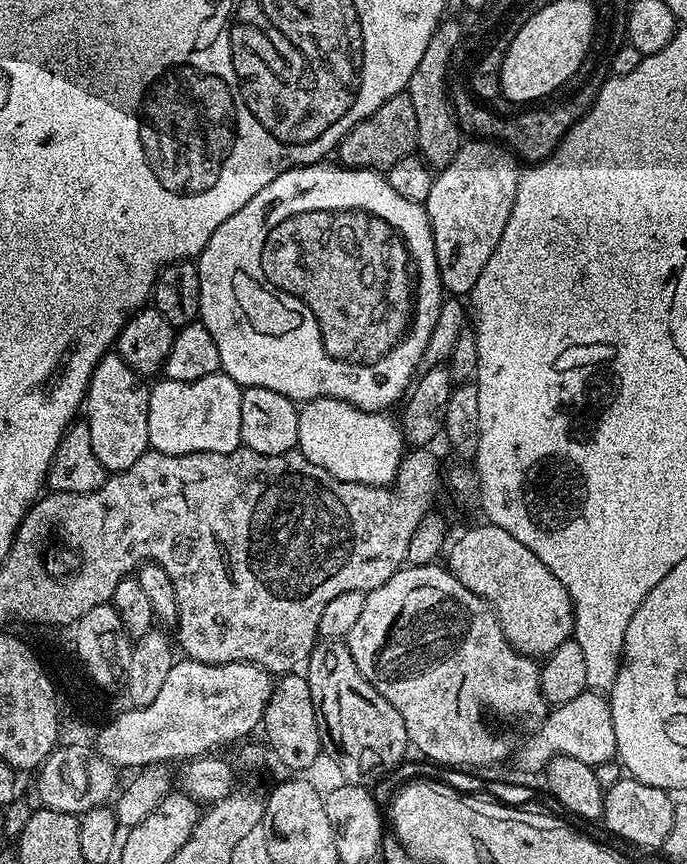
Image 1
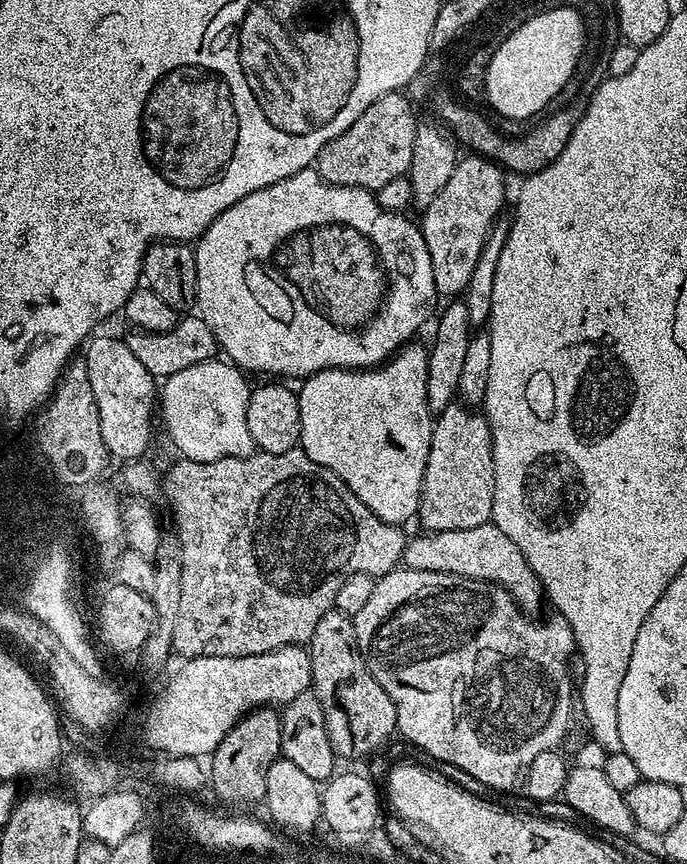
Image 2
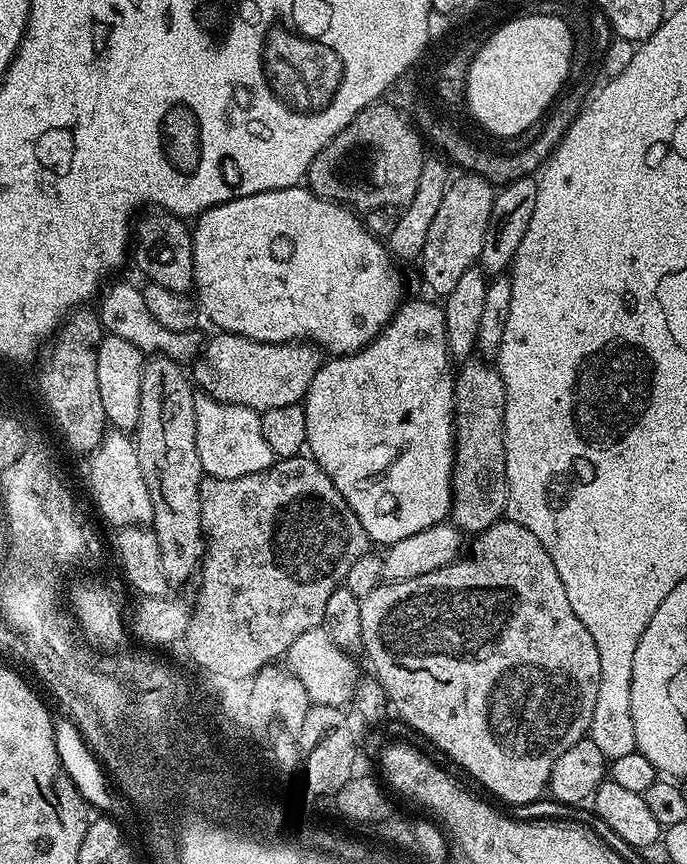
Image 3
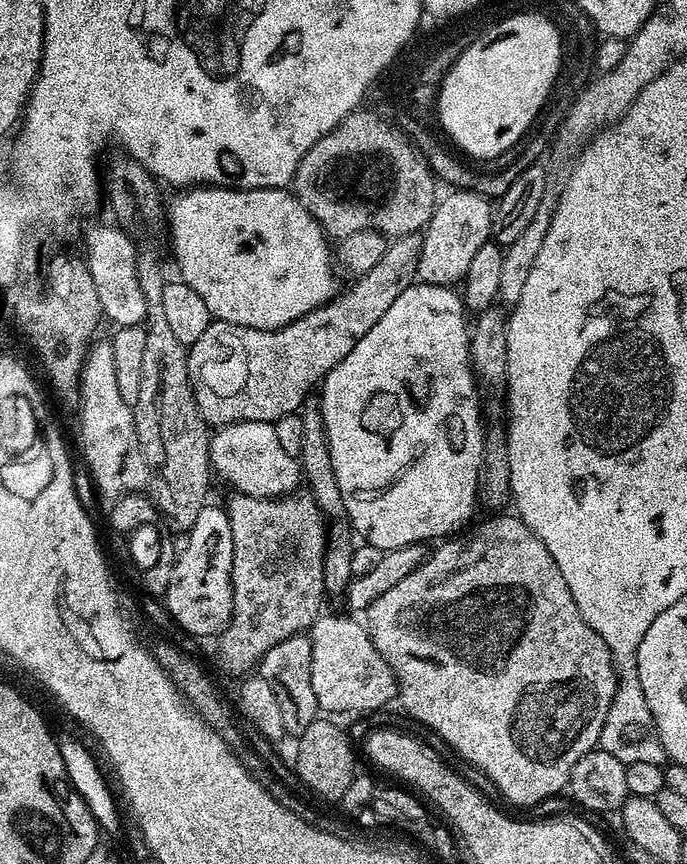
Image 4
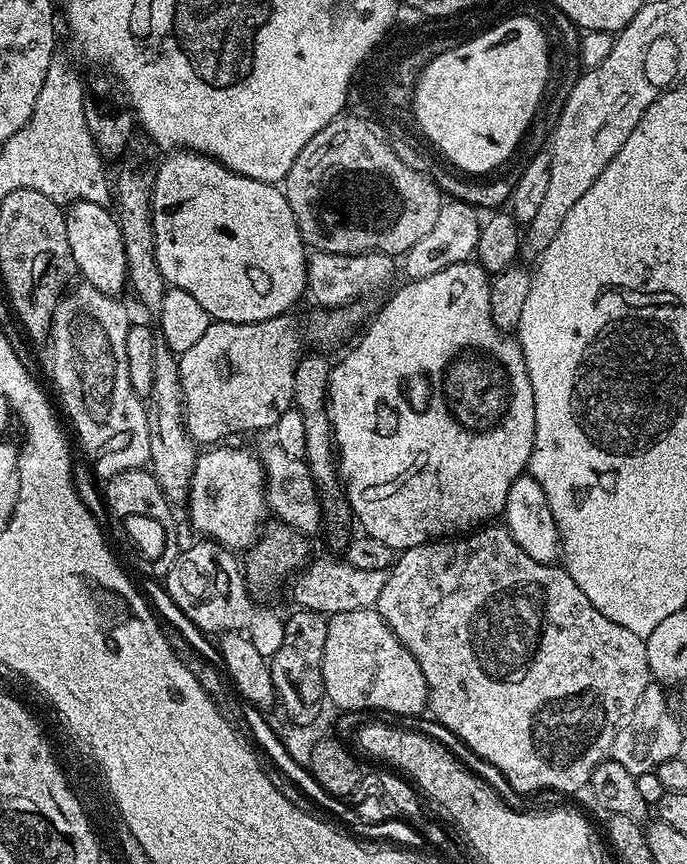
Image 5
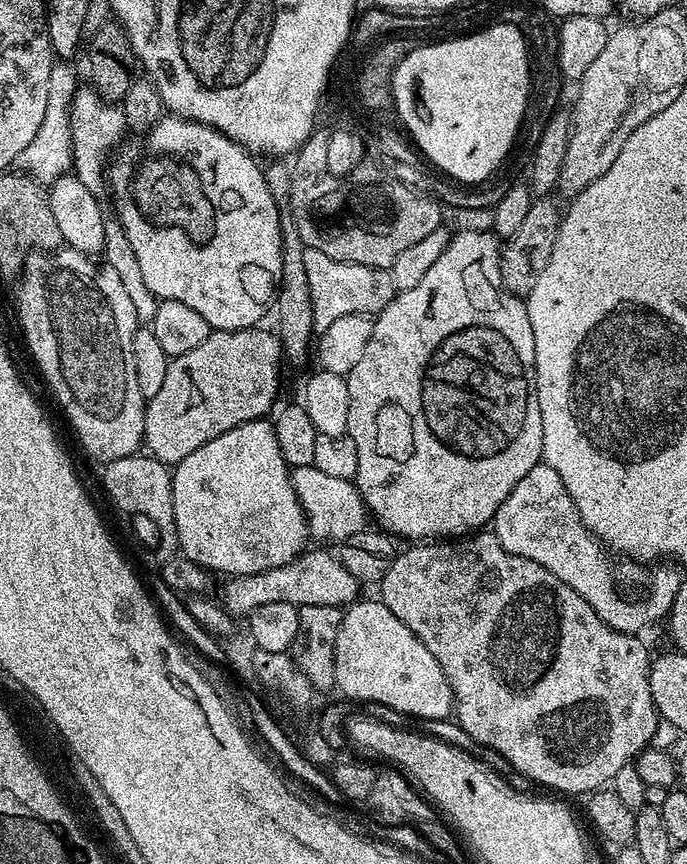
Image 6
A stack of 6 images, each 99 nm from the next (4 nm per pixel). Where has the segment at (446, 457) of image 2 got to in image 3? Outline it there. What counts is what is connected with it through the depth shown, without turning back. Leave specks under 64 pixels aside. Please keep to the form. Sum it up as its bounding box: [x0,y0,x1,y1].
[450,358,508,534]

